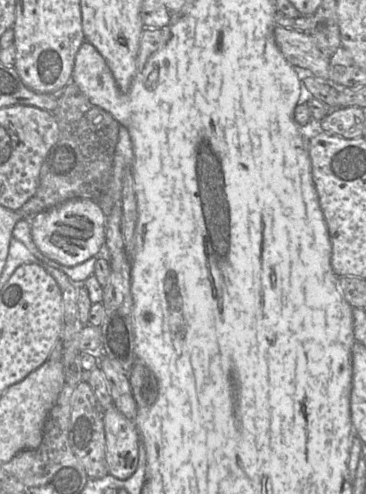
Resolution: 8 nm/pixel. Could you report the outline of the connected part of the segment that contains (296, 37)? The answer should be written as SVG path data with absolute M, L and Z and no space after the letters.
M275 26L274 40L276 46L284 59L293 68L303 68L309 70L318 79L330 80L329 79L329 61L330 57L325 56L317 47L312 37L303 31L296 31L293 29L287 29L280 26Z

